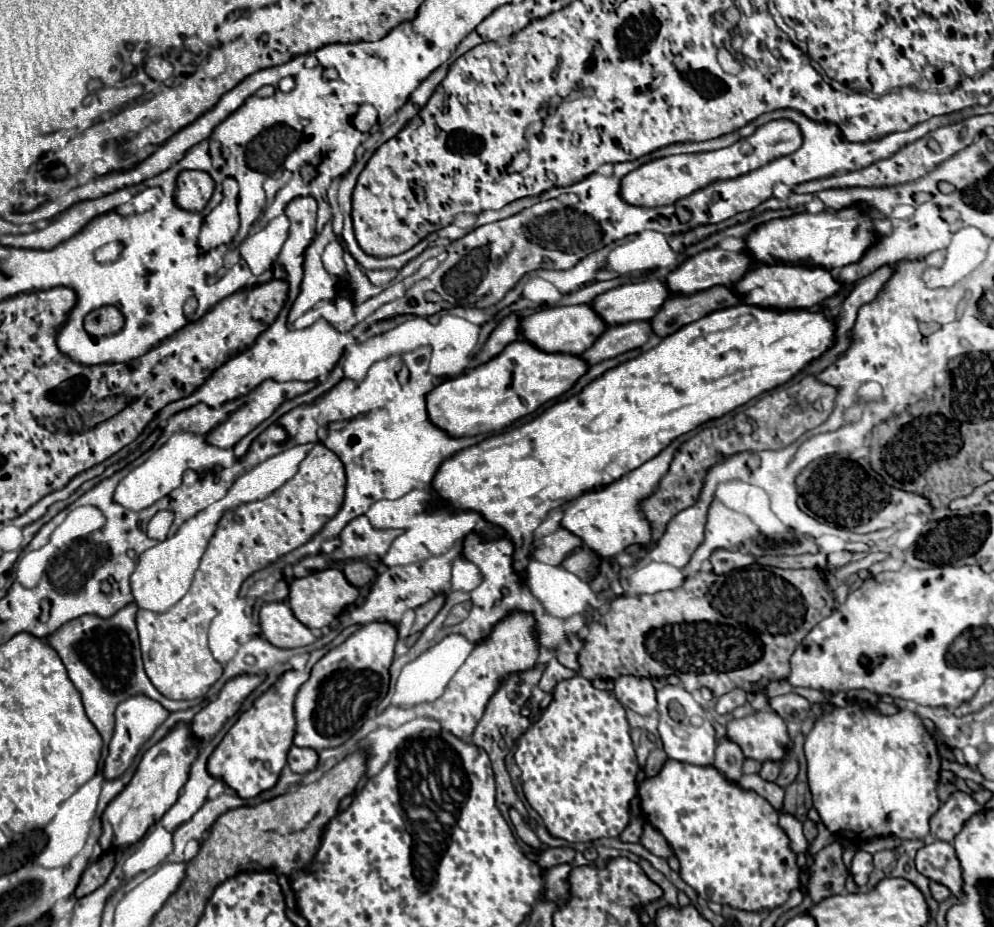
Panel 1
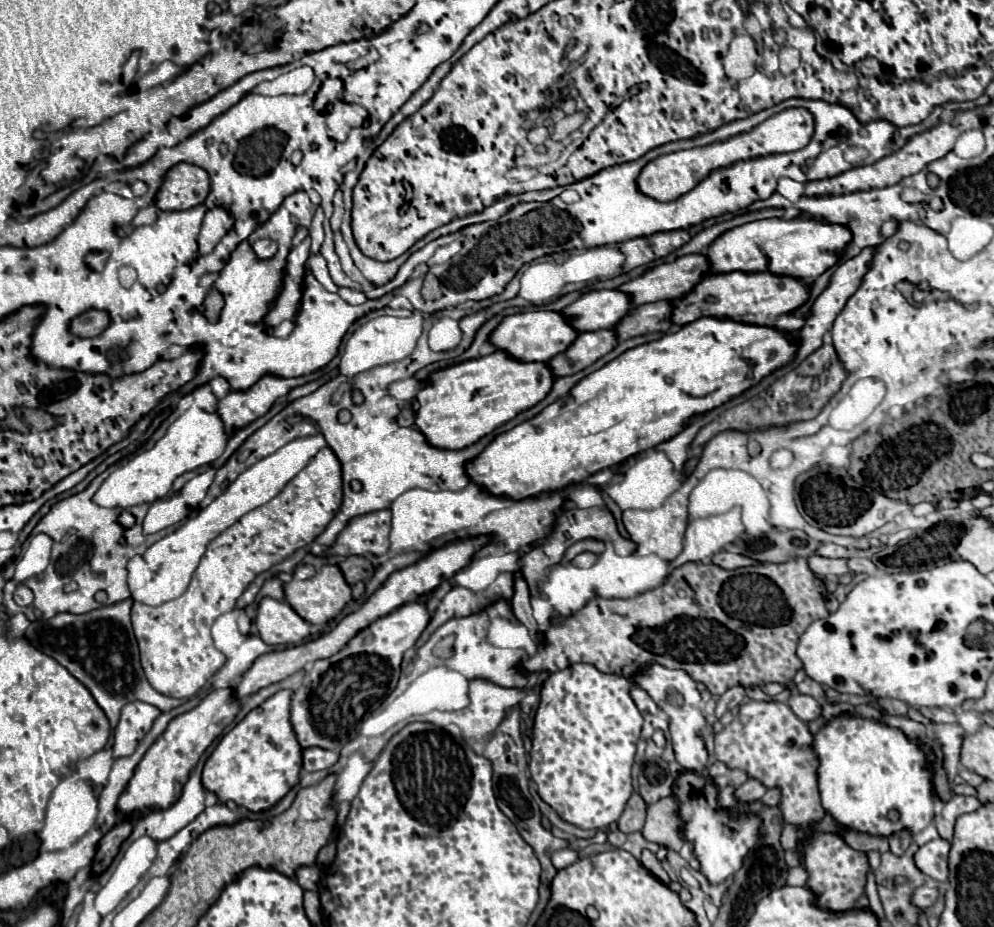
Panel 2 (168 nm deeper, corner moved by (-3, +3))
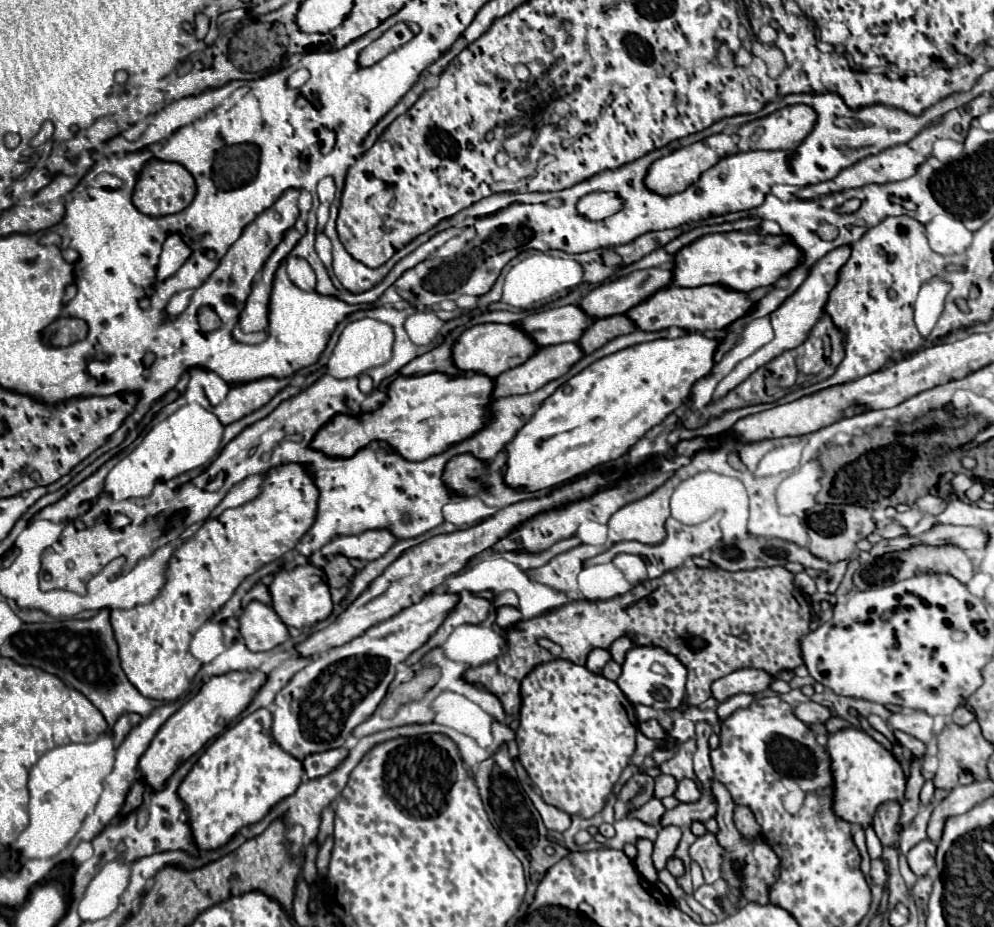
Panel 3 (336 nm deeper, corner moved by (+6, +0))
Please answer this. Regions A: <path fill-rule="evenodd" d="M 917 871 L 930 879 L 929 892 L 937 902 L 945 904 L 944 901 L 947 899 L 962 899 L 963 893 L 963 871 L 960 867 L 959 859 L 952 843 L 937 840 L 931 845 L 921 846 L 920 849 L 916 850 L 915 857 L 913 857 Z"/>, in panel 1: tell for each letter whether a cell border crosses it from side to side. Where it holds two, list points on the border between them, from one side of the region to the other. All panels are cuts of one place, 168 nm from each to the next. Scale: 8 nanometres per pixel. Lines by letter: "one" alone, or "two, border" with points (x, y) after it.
A: two, border (930, 881), (935, 880), (942, 883), (952, 896)

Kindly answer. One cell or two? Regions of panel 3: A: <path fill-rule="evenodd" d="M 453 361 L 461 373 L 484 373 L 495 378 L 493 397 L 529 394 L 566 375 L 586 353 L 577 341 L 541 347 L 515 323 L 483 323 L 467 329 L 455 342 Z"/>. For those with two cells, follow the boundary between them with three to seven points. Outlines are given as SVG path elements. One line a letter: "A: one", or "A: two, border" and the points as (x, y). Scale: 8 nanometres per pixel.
A: two, border (539, 348), (535, 354), (520, 365), (501, 372), (495, 378)

